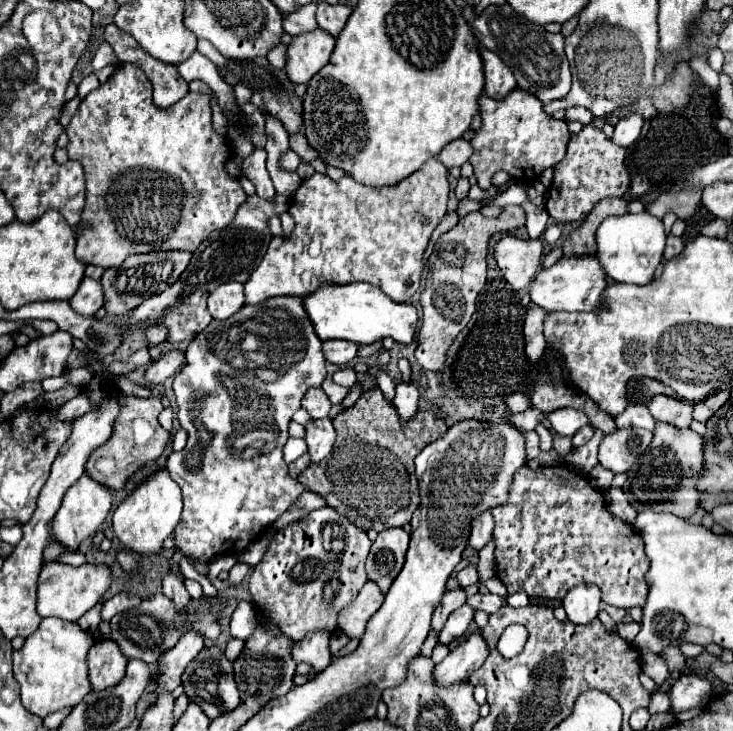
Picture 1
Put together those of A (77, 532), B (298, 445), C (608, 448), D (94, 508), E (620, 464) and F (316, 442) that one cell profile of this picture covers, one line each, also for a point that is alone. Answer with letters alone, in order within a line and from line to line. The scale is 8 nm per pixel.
A D
B
C E
F

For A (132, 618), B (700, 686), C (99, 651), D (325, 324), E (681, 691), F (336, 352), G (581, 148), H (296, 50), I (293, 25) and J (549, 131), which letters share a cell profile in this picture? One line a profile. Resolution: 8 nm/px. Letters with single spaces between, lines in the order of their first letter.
A
B E
C
D
F
G
H
I
J

